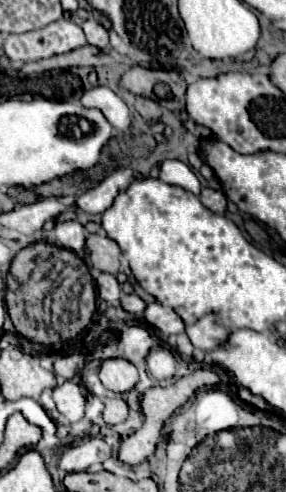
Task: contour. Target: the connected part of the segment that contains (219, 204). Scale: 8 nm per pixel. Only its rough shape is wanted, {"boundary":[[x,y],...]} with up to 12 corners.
{"boundary":[[203,187],[199,199],[213,213],[225,213],[227,197]]}

